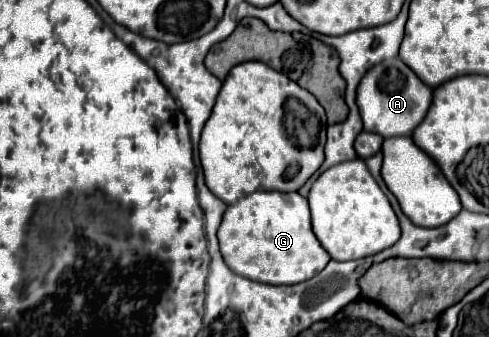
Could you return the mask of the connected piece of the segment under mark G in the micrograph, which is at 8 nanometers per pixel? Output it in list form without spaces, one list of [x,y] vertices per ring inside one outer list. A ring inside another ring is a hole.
[[[256,192],[228,206],[220,224],[220,252],[232,272],[264,284],[298,284],[326,268],[330,254],[310,228],[308,200],[298,192]]]

